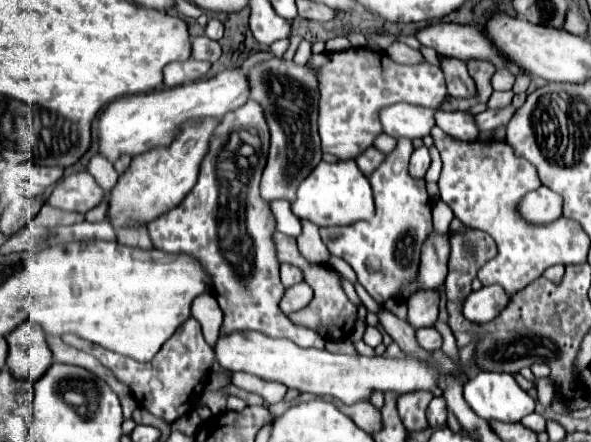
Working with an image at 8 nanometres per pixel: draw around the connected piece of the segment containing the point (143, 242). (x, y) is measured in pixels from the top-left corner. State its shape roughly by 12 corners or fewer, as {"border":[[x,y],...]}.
{"border":[[145,225],[119,227],[117,241],[139,249],[151,249],[153,243]]}

